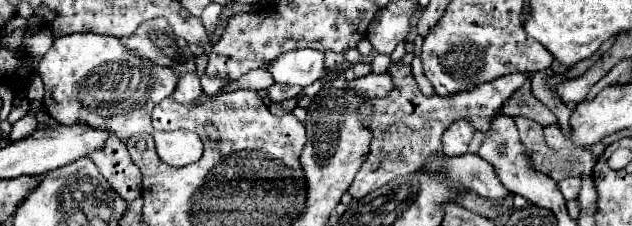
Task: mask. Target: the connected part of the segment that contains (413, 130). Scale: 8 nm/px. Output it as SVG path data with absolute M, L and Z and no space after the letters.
M393 64L387 70L387 74L393 78L393 92L377 100L369 116L359 118L365 124L365 128L373 132L373 146L369 158L363 162L361 170L356 174L348 190L355 200L381 188L393 178L407 176L409 172L417 172L425 164L429 164L435 158L435 152L443 148L441 136L451 126L451 122L467 120L475 130L487 132L491 116L495 116L503 106L503 102L523 84L523 80L527 80L527 74L507 74L493 82L485 82L479 84L477 88L461 90L449 96L439 96L439 94L425 96L419 90L411 66Z

